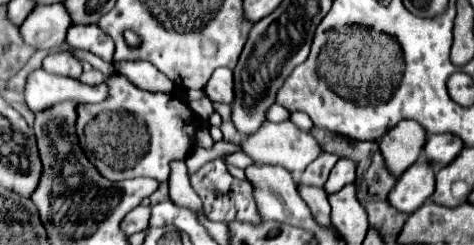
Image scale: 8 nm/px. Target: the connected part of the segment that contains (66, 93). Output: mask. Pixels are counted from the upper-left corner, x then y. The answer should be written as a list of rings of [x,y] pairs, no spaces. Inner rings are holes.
[[[35,69],[27,77],[25,85],[25,101],[33,113],[67,99],[73,99],[77,103],[101,103],[107,99],[107,95],[107,83],[101,83],[97,87],[85,87],[77,79],[49,75],[43,69]]]

